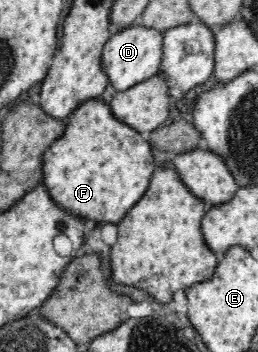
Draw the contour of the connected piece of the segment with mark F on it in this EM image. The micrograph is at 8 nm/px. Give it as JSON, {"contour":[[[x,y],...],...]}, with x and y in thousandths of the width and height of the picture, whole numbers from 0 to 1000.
{"contour":[[[419,276],[341,281],[260,335],[248,378],[167,435],[167,520],[248,599],[341,628],[465,634],[566,548],[601,489],[593,420],[438,327]]]}

